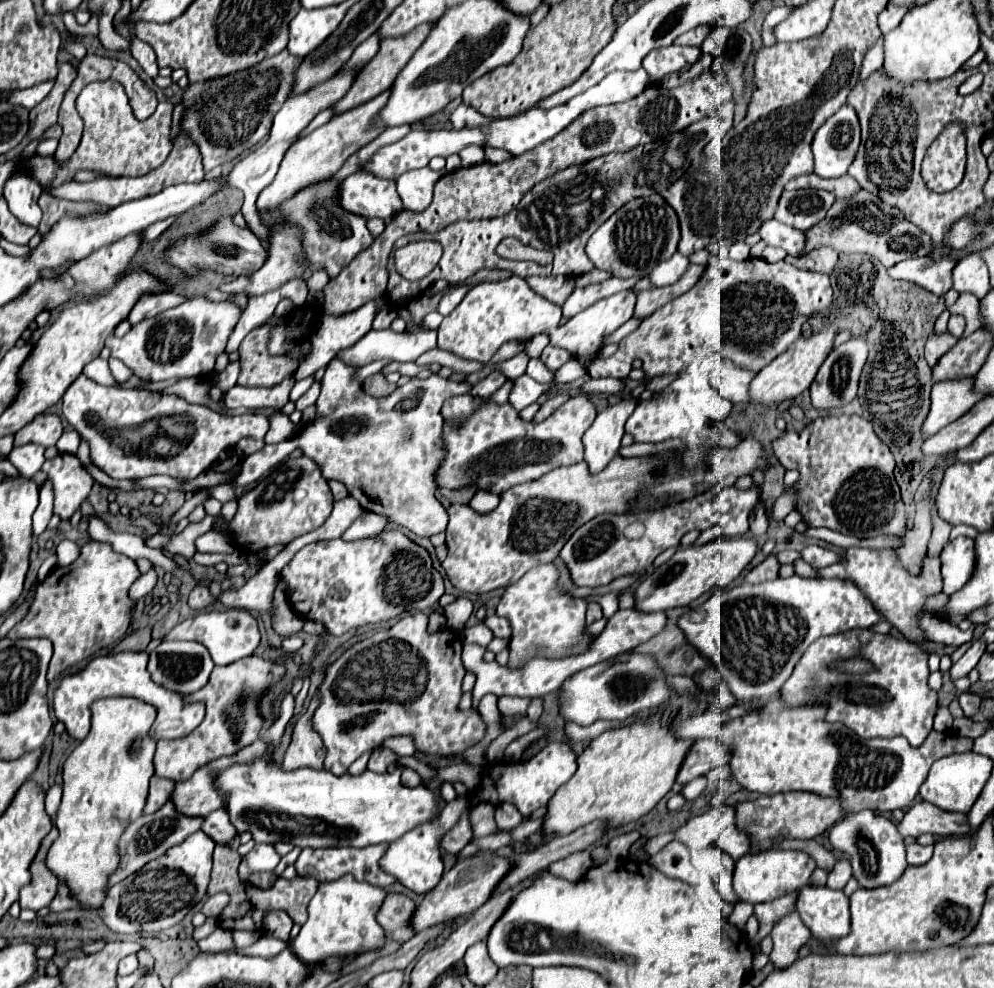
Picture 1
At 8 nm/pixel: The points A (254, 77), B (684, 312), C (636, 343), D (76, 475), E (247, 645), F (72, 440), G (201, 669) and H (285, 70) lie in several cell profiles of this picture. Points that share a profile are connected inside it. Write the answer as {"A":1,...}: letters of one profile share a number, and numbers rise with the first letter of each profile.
{"A":1,"B":2,"C":2,"D":3,"E":4,"F":5,"G":6,"H":1}

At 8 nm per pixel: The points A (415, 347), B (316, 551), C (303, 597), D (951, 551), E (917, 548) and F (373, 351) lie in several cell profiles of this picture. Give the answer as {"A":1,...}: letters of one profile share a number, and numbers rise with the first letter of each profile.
{"A":1,"B":2,"C":2,"D":3,"E":4,"F":1}

